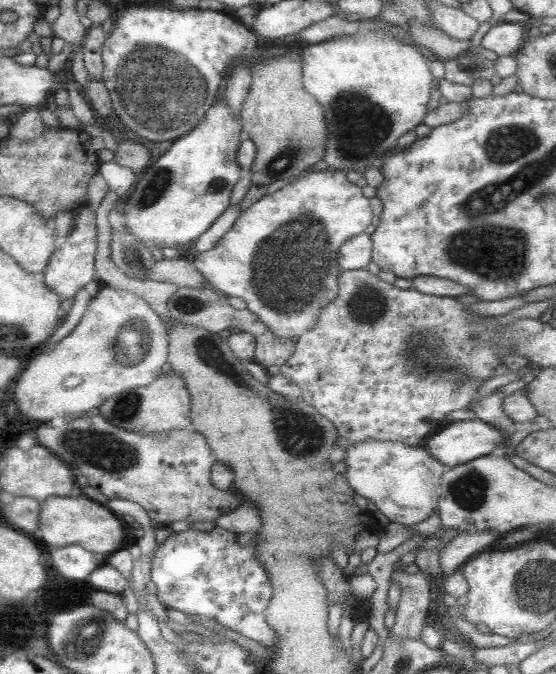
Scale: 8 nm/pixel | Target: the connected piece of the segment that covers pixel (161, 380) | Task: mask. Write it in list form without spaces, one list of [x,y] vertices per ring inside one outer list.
[[[169,369],[157,375],[157,378],[141,388],[119,390],[98,407],[101,415],[109,424],[124,428],[125,431],[139,435],[167,435],[172,431],[188,429],[190,398],[181,376]]]

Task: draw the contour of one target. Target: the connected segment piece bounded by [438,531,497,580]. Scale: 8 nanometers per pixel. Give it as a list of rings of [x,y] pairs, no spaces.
[[[457,532],[439,554],[438,562],[443,580],[459,570],[475,553],[486,550],[495,538],[495,532]]]

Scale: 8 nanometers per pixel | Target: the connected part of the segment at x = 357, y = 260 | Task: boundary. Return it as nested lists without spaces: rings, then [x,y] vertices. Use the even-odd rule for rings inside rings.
[[[359,233],[347,239],[337,248],[337,267],[339,272],[364,269],[370,261],[371,238],[365,233]]]

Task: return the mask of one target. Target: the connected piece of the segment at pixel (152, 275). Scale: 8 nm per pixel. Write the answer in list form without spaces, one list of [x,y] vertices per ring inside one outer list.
[[[172,258],[155,261],[149,271],[145,271],[143,279],[157,280],[159,282],[170,282],[177,288],[203,289],[207,282],[195,268],[193,263],[183,258]]]

